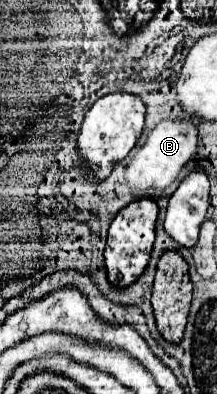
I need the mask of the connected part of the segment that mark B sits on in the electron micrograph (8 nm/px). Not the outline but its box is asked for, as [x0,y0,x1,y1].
[127,118,197,192]

